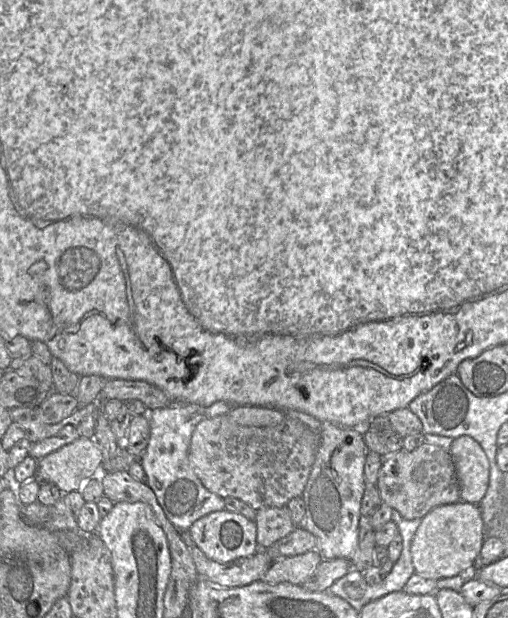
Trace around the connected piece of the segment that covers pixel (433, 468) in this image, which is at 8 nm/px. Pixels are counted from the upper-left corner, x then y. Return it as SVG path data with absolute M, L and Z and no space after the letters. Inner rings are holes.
M425 442L412 451L402 448L392 455L382 457L376 483L381 500L397 510L405 519L422 519L438 506L461 501L456 467L448 450ZM419 465L424 469L422 481L416 481L412 476L414 466Z

